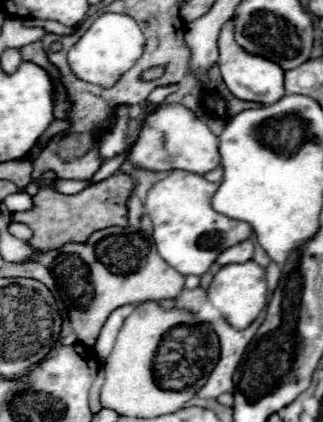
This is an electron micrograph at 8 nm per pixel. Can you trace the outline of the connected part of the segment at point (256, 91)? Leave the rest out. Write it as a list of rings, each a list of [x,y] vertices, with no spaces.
[[[232,19],[222,27],[218,47],[220,47],[220,59],[218,59],[220,73],[222,73],[228,89],[238,99],[270,105],[270,103],[276,103],[278,99],[282,99],[286,95],[286,91],[284,91],[284,69],[274,61],[266,61],[266,57],[254,57],[252,53],[246,53],[234,41],[234,21]]]

